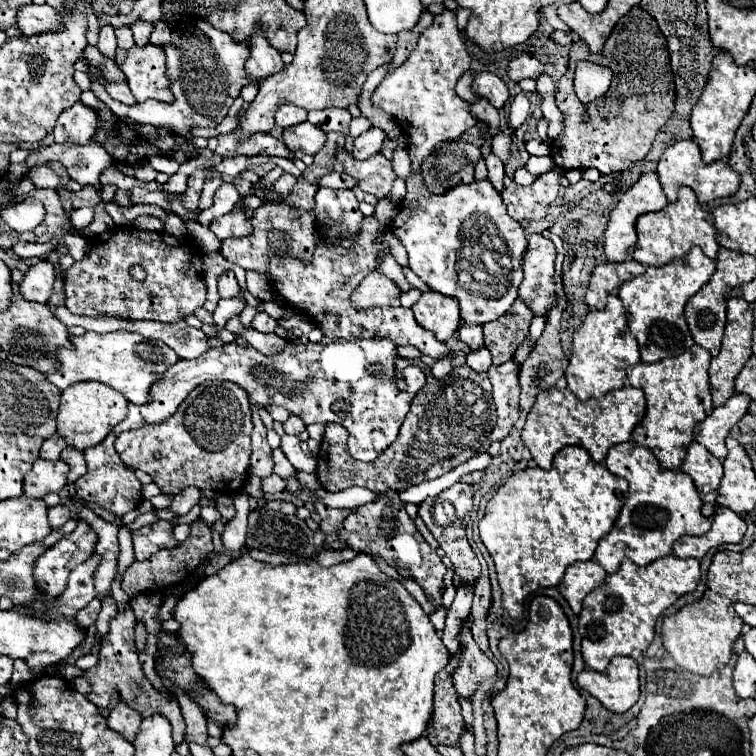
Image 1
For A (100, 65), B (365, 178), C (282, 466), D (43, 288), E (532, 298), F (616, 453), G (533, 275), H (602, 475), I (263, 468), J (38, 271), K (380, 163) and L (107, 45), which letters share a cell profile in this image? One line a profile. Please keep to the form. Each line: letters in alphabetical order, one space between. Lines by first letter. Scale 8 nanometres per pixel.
A
B K
C
D J
E G
F
H
I
L

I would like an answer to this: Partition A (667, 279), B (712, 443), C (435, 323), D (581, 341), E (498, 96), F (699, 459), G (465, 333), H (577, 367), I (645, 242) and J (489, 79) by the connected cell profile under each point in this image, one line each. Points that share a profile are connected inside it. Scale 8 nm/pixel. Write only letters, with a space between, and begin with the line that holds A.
A
B
C
D H
E J
F
G
I

